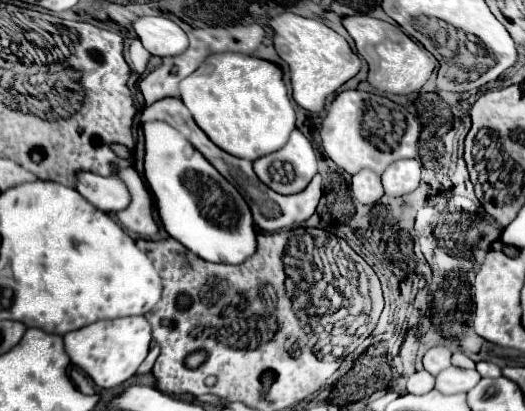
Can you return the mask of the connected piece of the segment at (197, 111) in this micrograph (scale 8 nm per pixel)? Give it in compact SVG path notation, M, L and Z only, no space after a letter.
M224 52L210 54L198 70L180 82L180 98L200 130L224 152L256 160L276 152L294 130L294 108L282 82L282 70L262 58Z

